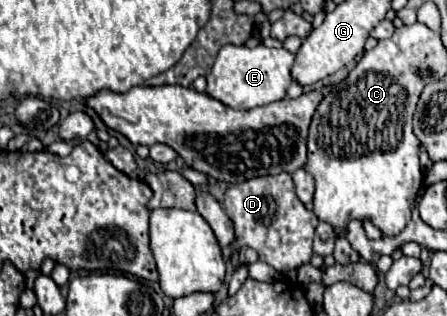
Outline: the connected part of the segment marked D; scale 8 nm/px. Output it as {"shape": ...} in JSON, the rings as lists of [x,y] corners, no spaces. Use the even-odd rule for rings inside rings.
{"shape":[[[288,173],[280,175],[266,175],[266,177],[256,177],[244,183],[230,185],[224,195],[224,209],[228,217],[234,223],[236,229],[236,241],[234,247],[222,249],[224,257],[230,259],[236,247],[246,245],[256,249],[262,261],[272,265],[278,273],[286,273],[290,269],[298,269],[304,263],[310,263],[312,259],[312,237],[314,229],[318,225],[318,217],[308,211],[302,201],[294,193],[294,181]],[[268,231],[276,231],[280,237],[280,245],[276,249],[268,247]]]}

